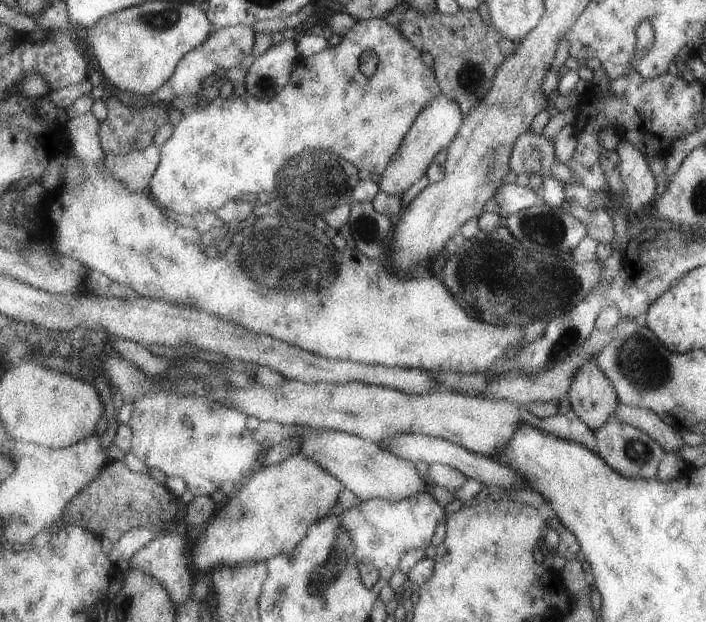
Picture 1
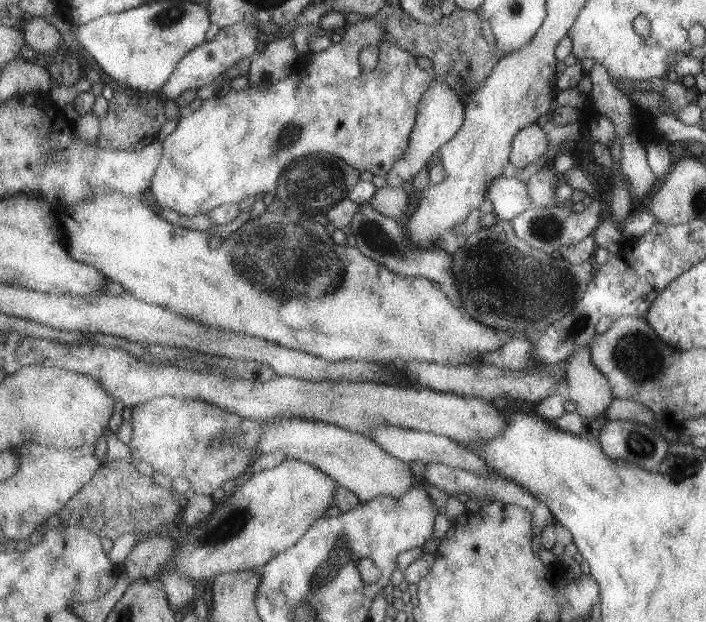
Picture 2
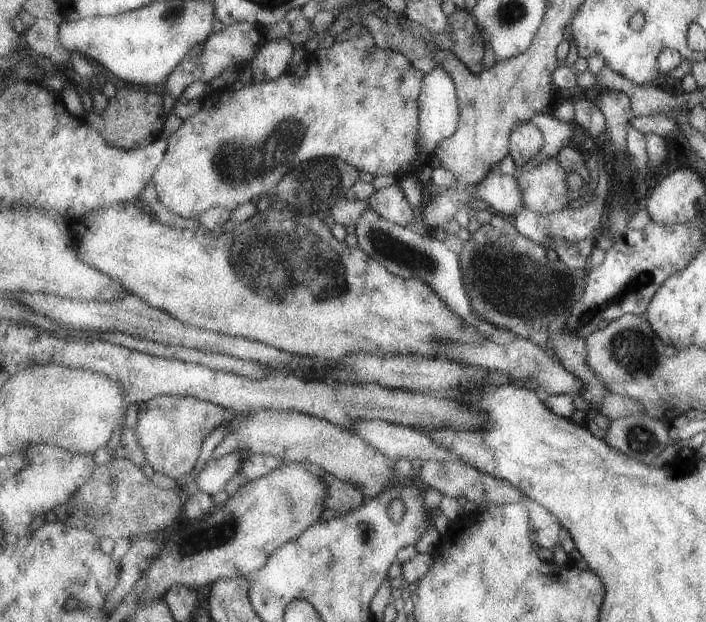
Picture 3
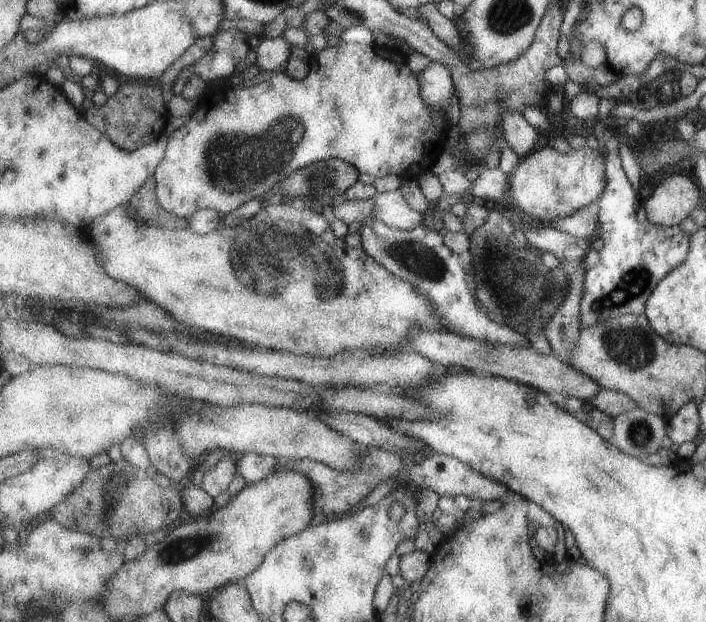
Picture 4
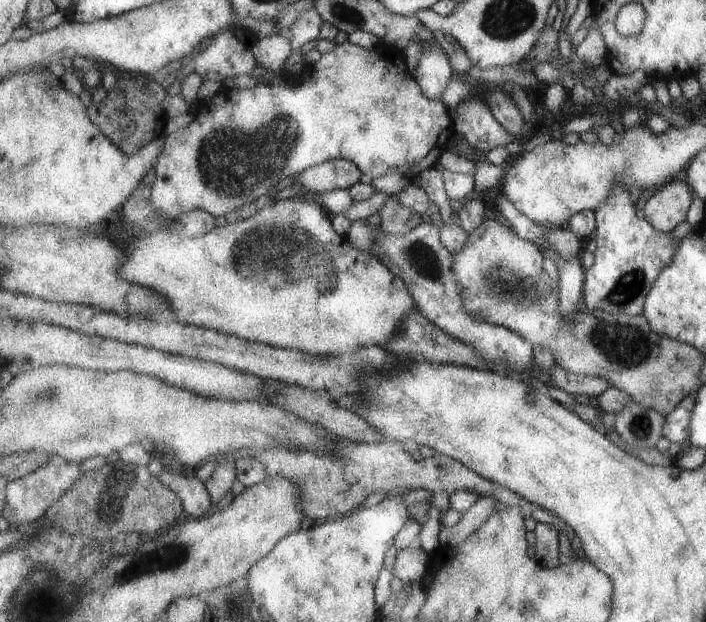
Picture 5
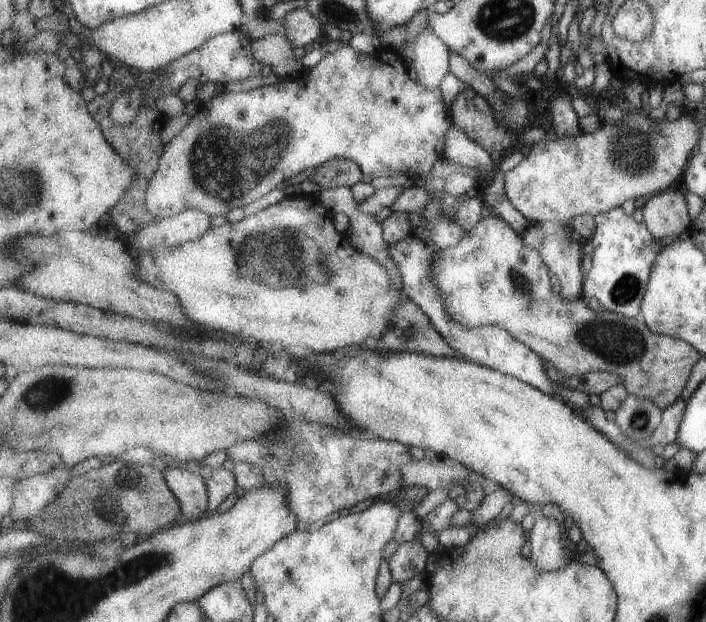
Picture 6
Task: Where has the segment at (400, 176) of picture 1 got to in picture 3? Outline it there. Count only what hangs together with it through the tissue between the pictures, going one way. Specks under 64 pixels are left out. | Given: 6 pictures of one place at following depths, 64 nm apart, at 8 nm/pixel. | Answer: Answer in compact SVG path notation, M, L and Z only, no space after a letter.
M435 66L425 76L423 96L421 96L421 140L419 144L423 152L427 150L429 154L433 154L443 142L453 138L461 126L461 120L463 120L463 108L461 108L455 80L447 70L443 70L441 66Z

